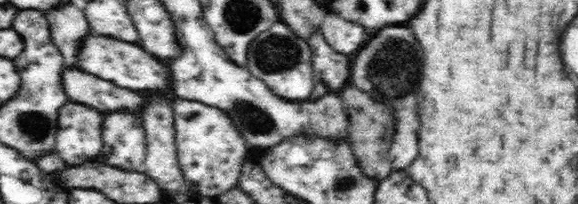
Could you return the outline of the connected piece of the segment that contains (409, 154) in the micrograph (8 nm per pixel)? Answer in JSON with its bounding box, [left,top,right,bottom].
[351,27,422,170]

